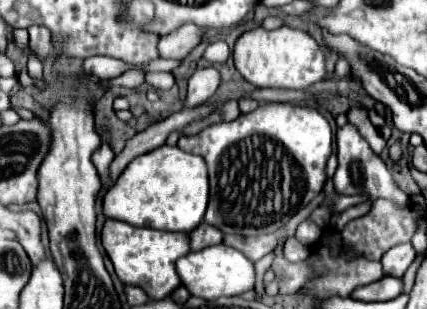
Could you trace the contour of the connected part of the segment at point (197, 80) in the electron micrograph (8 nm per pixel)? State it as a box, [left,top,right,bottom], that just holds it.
[183,68,219,108]

